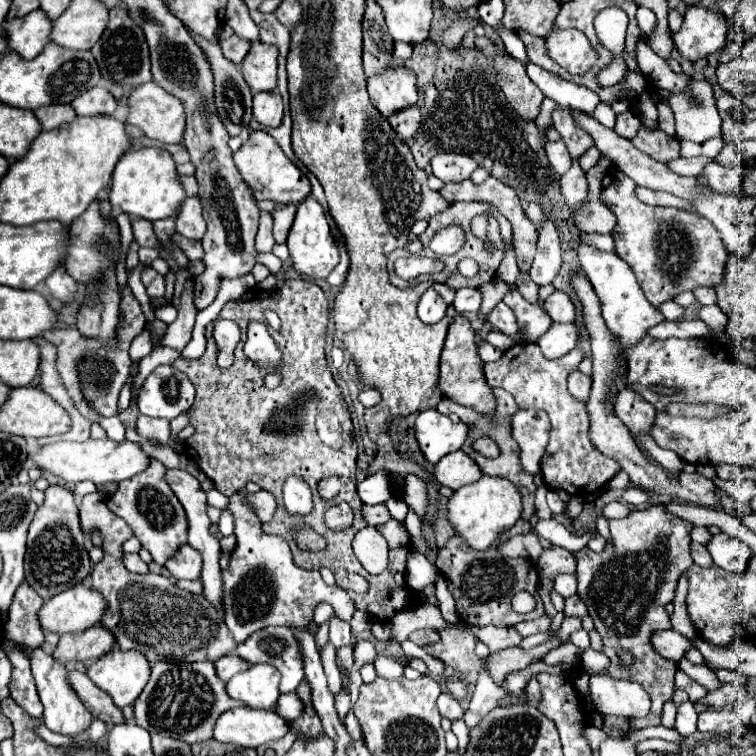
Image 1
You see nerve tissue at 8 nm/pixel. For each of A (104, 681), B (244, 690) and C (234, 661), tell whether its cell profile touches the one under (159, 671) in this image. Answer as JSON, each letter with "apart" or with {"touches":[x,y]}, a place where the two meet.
{"A":{"touches":[145,685]},"B":{"touches":[229,694]},"C":{"touches":[218,675]}}

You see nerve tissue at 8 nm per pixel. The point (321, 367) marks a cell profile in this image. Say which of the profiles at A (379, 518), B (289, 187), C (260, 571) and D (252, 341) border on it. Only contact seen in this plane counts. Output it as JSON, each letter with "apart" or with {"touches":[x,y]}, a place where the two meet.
{"A":{"touches":[362,515]},"B":"apart","C":{"touches":[289,547]},"D":{"touches":[245,341]}}

